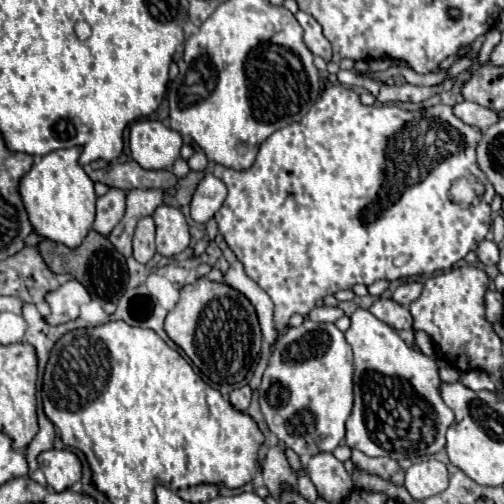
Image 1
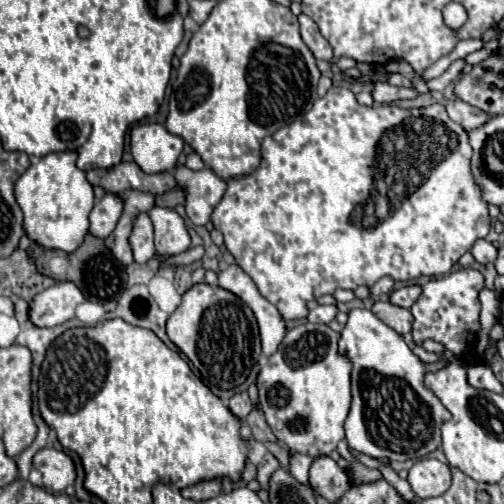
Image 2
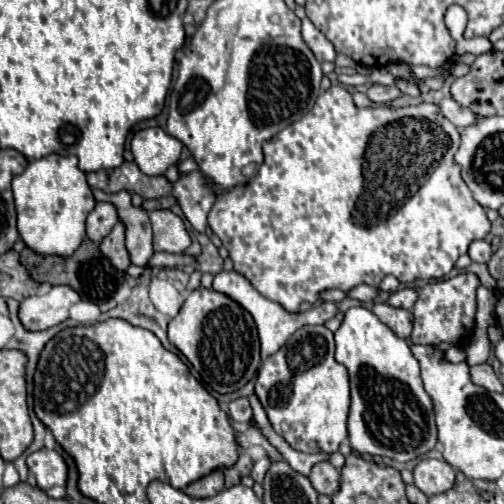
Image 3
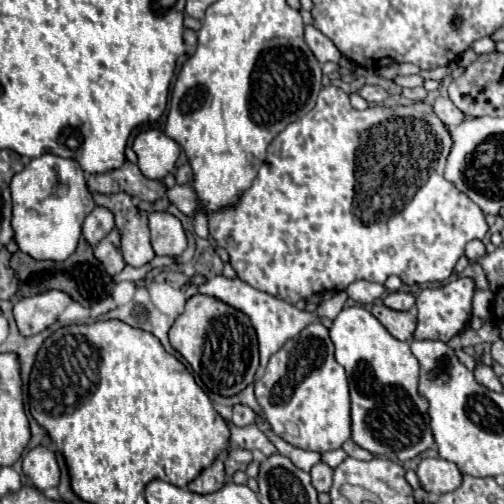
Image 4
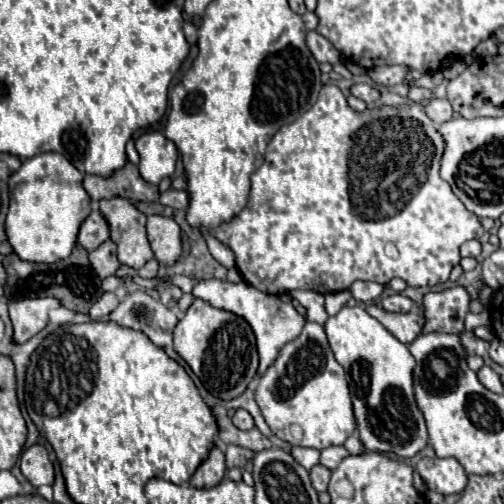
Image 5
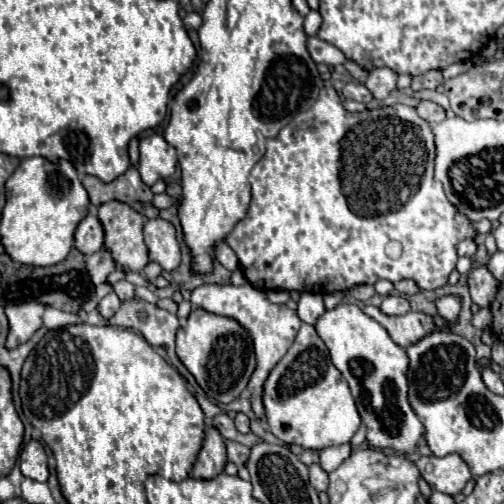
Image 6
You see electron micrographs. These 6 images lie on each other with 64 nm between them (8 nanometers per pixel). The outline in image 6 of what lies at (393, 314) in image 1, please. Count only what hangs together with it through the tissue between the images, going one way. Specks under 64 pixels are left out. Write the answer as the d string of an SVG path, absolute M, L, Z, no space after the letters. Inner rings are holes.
M366 304L362 308L368 316L372 316L376 322L380 322L388 334L392 336L392 340L404 348L408 348L410 344L418 342L420 338L424 338L428 332L434 330L434 318L422 312L408 312L402 316L388 316L384 314L380 308Z

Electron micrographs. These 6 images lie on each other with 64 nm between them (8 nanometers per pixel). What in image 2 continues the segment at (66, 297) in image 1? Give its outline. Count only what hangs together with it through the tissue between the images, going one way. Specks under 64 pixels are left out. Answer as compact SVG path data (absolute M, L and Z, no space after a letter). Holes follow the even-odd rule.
M72 282L56 284L44 292L40 292L32 306L32 322L36 326L58 326L74 318L76 306L82 304L86 298Z

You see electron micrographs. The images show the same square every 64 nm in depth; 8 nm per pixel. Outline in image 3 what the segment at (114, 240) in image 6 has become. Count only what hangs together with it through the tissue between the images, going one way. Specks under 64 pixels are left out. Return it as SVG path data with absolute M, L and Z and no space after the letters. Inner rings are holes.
M94 190L96 200L106 200L106 198L116 198L116 208L120 214L120 220L126 224L126 246L130 252L130 260L134 266L144 266L152 258L152 226L148 212L142 208L134 208L130 202L128 192L118 192L118 194L106 194L100 190Z

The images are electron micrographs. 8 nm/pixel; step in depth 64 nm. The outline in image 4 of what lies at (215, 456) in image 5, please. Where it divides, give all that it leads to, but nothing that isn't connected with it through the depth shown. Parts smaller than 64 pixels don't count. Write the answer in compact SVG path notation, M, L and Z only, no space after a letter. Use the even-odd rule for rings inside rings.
M216 460L210 468L206 468L204 472L200 472L198 478L194 478L188 484L190 492L196 494L208 494L208 492L216 492L226 484L226 474L224 474L224 464L222 460Z

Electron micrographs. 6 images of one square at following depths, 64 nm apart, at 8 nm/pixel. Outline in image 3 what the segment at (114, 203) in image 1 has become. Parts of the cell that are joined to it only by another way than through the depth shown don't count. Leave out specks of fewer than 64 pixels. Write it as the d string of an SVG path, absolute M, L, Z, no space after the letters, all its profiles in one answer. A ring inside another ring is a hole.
M96 202L94 210L88 214L88 220L86 220L88 238L92 242L100 244L100 240L110 234L110 230L114 228L116 222L118 222L116 206L110 202Z

